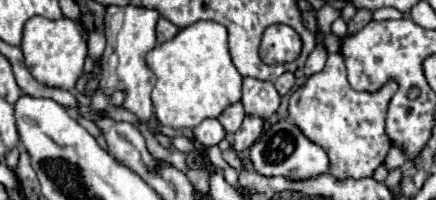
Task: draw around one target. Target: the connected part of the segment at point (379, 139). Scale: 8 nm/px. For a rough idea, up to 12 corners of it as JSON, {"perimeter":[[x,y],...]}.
{"perimeter":[[341,54],[291,94],[289,116],[329,154],[367,178],[391,148],[397,83],[355,92]]}

